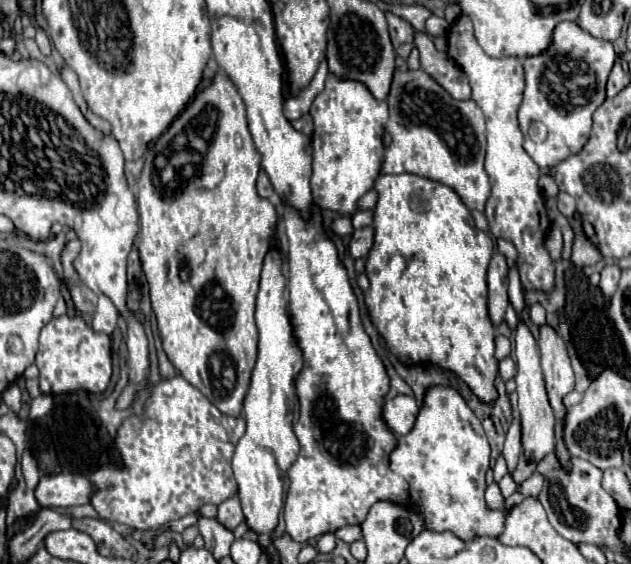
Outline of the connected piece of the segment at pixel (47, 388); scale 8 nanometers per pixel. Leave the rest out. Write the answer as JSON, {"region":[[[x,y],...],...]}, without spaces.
{"region":[[[56,317],[44,325],[40,333],[40,349],[36,353],[36,367],[40,369],[40,389],[47,395],[60,395],[86,387],[91,393],[106,391],[112,361],[110,361],[110,337],[94,333],[82,317]]]}

